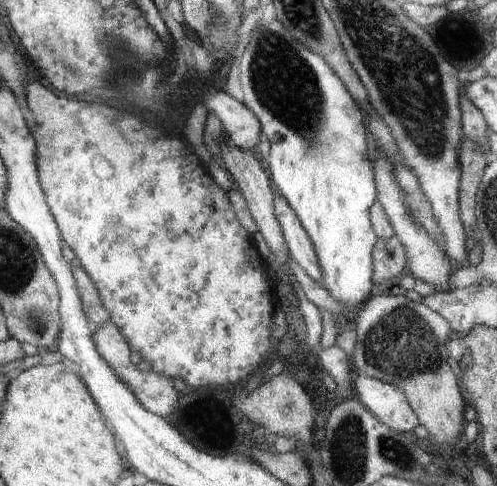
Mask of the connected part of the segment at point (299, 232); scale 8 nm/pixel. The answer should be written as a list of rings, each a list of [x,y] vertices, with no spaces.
[[[279,193],[273,194],[273,208],[275,208],[275,216],[281,225],[281,232],[290,256],[303,268],[307,276],[311,276],[317,284],[321,285],[321,266],[319,266],[313,243],[301,226],[299,218]]]

